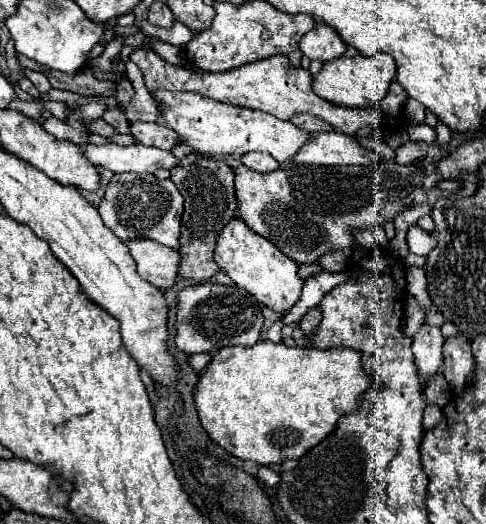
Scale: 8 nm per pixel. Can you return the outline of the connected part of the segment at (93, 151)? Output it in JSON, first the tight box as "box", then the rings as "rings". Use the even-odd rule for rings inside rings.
{"box":[84,142,178,174],"rings":[[[114,142],[96,146],[88,144],[84,148],[84,158],[94,162],[94,166],[102,166],[110,172],[136,172],[146,174],[158,168],[172,168],[178,164],[178,158],[172,156],[168,150],[158,150],[154,146],[132,144],[132,146],[118,146]]]}

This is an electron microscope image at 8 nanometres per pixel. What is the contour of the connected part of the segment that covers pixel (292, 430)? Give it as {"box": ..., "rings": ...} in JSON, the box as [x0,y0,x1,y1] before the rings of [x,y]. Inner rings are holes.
{"box":[194,340,376,466],"rings":[[[260,340],[252,348],[232,346],[220,350],[200,374],[196,386],[194,398],[200,422],[218,446],[240,460],[252,460],[262,466],[292,458],[298,460],[328,438],[338,428],[342,416],[354,414],[366,392],[376,386],[376,380],[364,370],[360,358],[360,352],[352,348],[286,348],[282,342],[274,344],[270,340]]]}

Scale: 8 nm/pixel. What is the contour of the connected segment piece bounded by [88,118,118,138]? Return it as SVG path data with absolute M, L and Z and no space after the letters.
M98 118L96 122L92 122L92 124L88 124L90 126L90 130L94 132L94 134L98 134L98 136L102 136L102 138L114 138L118 132L116 132L116 128L112 128L110 124L106 124L102 118Z

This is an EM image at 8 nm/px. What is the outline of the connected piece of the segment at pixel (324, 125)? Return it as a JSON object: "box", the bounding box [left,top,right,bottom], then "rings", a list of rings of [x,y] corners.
{"box":[290,114,334,134],"rings":[[[296,114],[296,116],[290,118],[290,122],[292,122],[294,126],[298,126],[300,130],[308,132],[308,134],[312,134],[312,132],[330,132],[330,130],[334,130],[328,122],[316,118],[316,116],[310,116],[310,114]]]}

